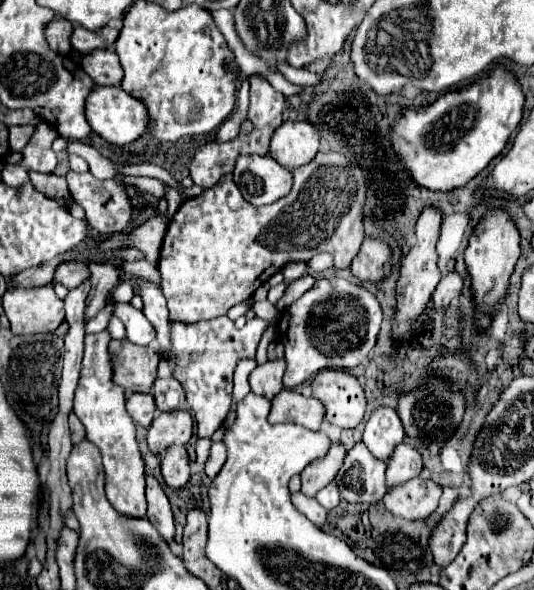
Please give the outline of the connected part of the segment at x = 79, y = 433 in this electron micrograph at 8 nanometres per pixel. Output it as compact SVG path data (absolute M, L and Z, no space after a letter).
M69 413L69 427L71 427L71 441L73 441L73 445L81 443L85 439L85 429L83 429L81 421L75 417L75 413Z

